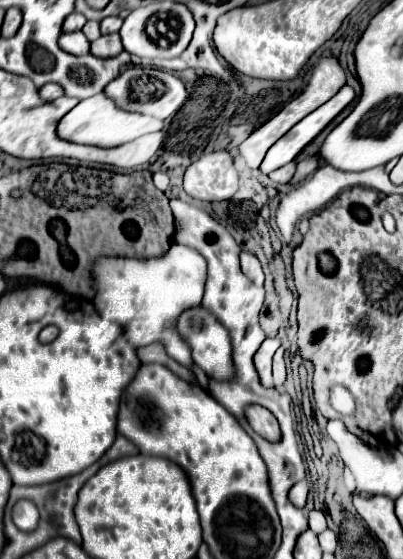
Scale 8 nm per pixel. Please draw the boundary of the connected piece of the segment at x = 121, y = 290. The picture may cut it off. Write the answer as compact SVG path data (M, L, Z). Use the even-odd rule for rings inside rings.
M173 243L171 249L155 259L99 259L93 267L97 295L93 305L105 319L117 321L125 329L125 337L135 347L161 343L169 357L185 367L193 365L189 345L181 341L175 329L177 317L193 305L201 303L207 265L205 259L185 245Z

